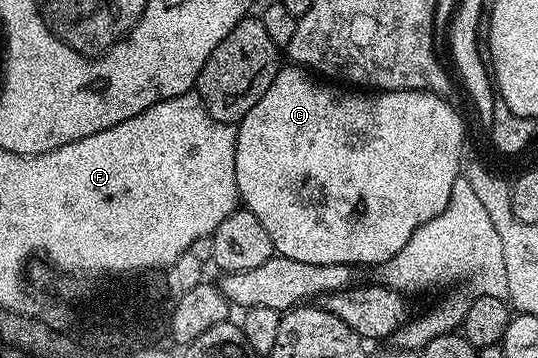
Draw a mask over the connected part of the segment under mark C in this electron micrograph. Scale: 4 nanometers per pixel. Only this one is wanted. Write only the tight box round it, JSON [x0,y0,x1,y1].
[236,65,464,265]

